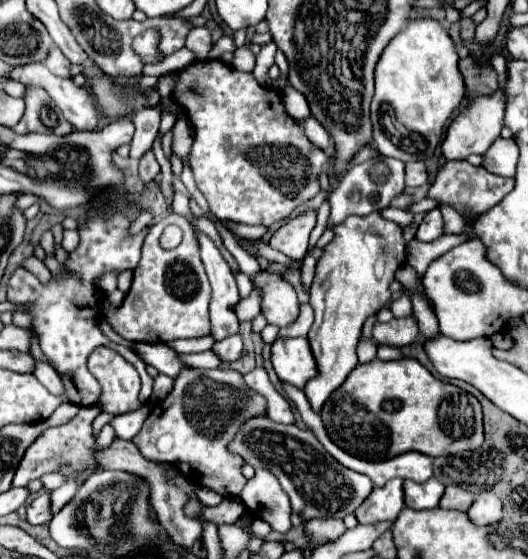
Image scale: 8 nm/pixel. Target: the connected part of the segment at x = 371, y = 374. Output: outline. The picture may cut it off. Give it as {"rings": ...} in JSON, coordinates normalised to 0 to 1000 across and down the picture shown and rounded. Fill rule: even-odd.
{"rings":[[[712,640],[705,648],[674,655],[659,669],[655,683],[614,723],[610,755],[636,798],[655,805],[659,812],[670,812],[701,826],[735,823],[777,805],[799,809],[818,819],[852,816],[879,805],[902,805],[917,791],[909,719],[894,705],[871,698],[867,691],[822,676],[792,644],[780,640],[758,640],[739,648]]]}

